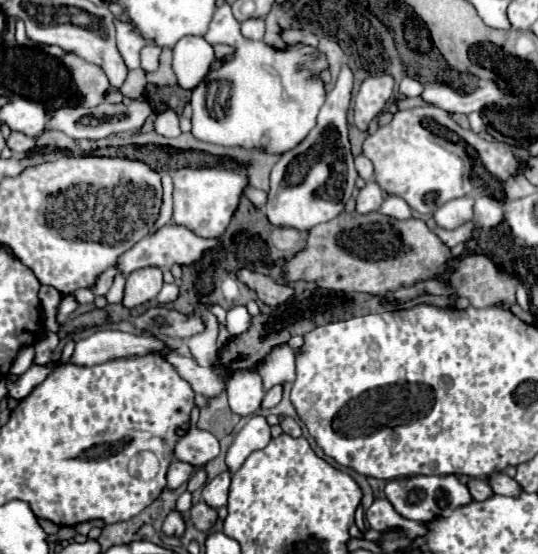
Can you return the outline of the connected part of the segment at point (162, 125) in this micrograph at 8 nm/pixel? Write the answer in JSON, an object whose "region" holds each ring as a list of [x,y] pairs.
{"region":[[[167,109],[163,111],[157,121],[155,121],[155,131],[159,135],[165,135],[165,137],[177,137],[181,135],[181,129],[179,129],[179,115],[173,111],[173,109]]]}

